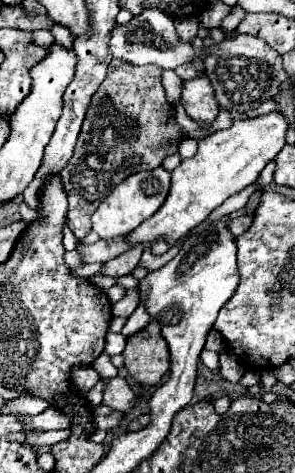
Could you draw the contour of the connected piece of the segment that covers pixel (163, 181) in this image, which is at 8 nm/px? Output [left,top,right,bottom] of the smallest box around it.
[92,166,170,240]

